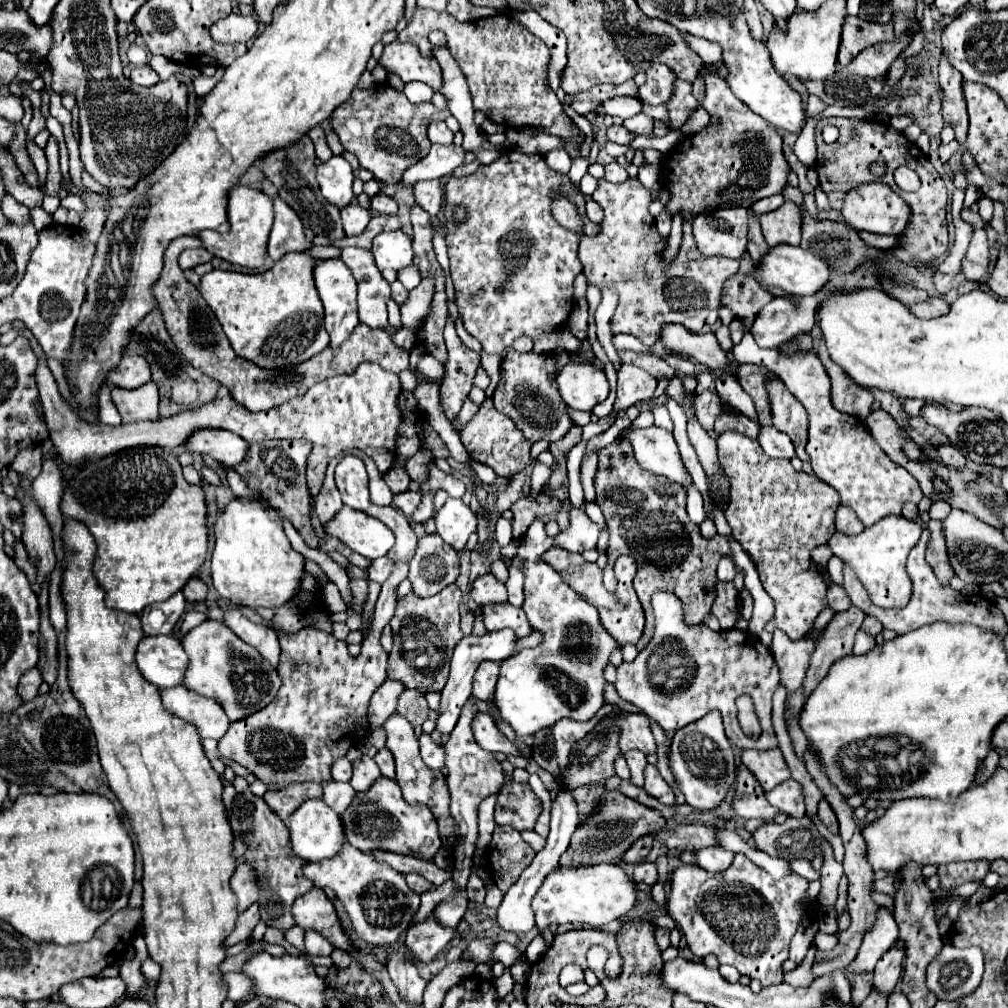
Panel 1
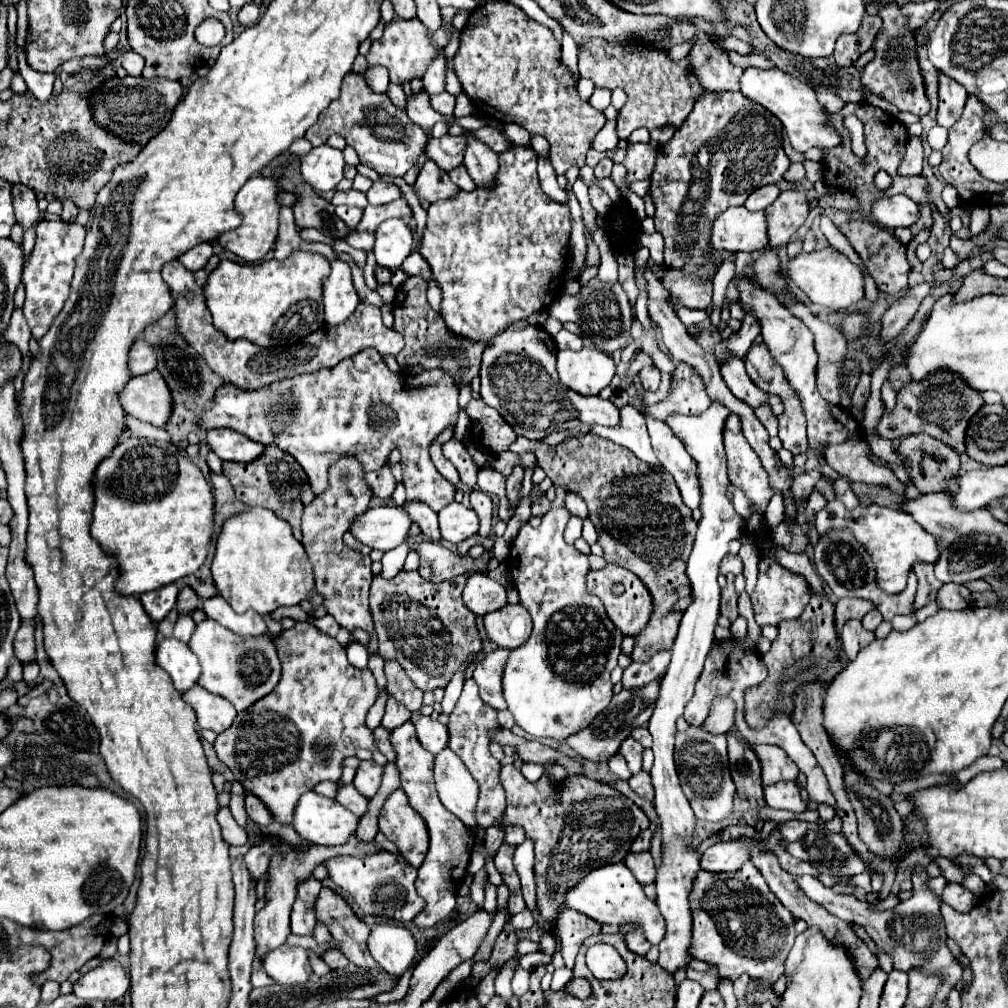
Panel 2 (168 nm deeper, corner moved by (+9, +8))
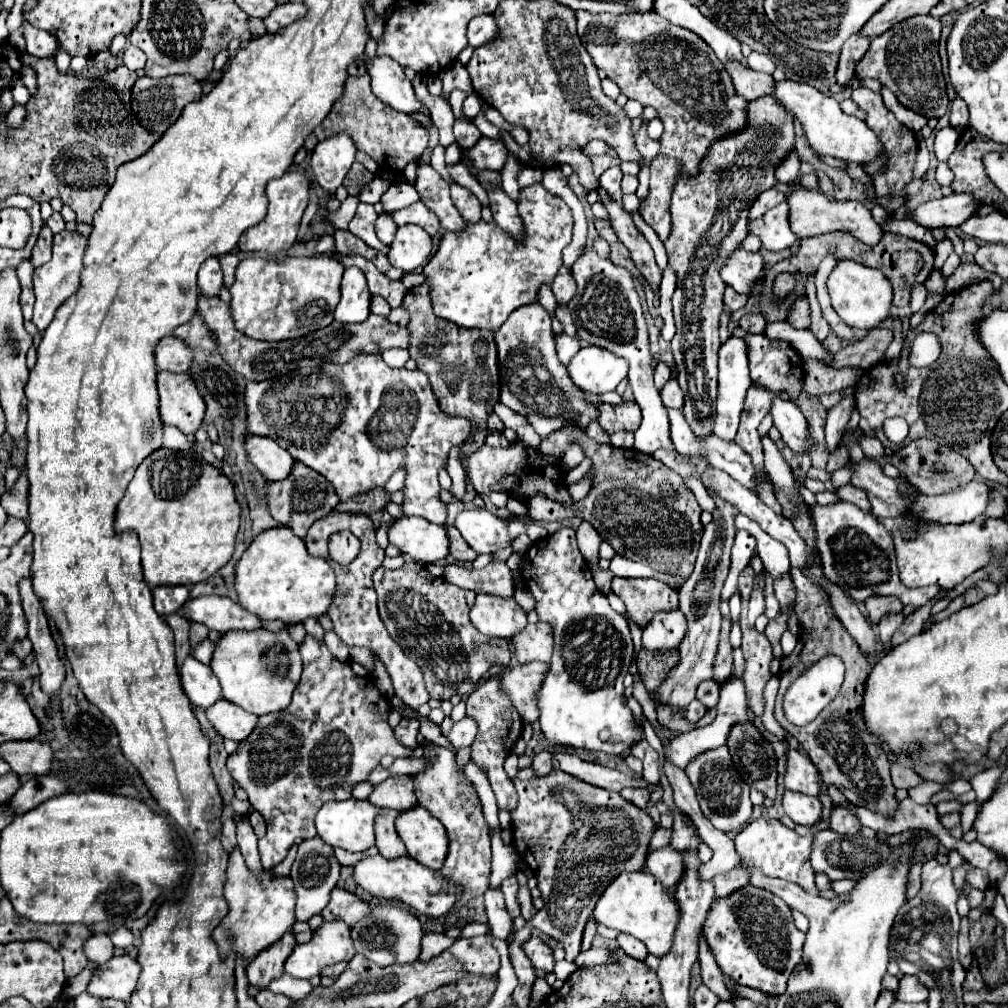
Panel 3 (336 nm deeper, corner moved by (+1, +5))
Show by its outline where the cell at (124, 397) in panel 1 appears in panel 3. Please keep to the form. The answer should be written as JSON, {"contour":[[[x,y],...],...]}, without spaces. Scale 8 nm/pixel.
{"contour":[[[159,372],[157,392],[159,392],[159,416],[163,424],[177,426],[183,434],[195,434],[201,428],[205,402],[187,374]]]}

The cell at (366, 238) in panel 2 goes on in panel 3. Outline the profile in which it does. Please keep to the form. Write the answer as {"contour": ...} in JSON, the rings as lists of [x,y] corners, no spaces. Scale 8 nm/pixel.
{"contour":[[[381,214],[381,216],[377,218],[377,224],[375,224],[375,234],[377,234],[377,238],[379,238],[383,244],[391,244],[395,232],[397,232],[397,224],[393,224],[393,220],[391,220],[387,214]]]}

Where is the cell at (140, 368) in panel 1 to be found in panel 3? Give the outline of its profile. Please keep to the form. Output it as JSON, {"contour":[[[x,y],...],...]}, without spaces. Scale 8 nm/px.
{"contour":[[[173,334],[161,338],[155,348],[155,364],[159,372],[187,372],[191,366],[191,358],[191,350]]]}

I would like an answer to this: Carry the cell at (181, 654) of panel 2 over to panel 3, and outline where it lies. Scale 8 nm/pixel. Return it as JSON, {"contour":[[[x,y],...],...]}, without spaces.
{"contour":[[[187,656],[179,668],[181,684],[193,706],[209,708],[221,698],[221,686],[217,676],[207,664],[201,664],[197,658]]]}

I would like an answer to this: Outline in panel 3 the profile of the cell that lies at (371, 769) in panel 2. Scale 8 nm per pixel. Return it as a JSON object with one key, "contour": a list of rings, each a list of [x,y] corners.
{"contour":[[[393,776],[389,780],[383,780],[381,784],[375,784],[369,796],[369,802],[379,808],[393,808],[397,812],[409,810],[411,806],[417,804],[417,798],[413,792],[413,778]]]}

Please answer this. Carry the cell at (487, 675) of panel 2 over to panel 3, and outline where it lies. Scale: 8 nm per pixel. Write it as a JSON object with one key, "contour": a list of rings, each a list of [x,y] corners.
{"contour":[[[529,662],[529,664],[517,664],[513,668],[505,668],[499,676],[499,688],[501,694],[509,696],[511,704],[517,708],[519,716],[531,724],[537,720],[539,710],[533,704],[537,686],[541,684],[549,664],[545,662]]]}

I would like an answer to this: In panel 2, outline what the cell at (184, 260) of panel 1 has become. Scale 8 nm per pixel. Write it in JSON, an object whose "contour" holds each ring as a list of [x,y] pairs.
{"contour":[[[205,243],[205,245],[195,245],[193,249],[189,249],[189,253],[181,255],[179,261],[181,261],[189,271],[199,271],[199,269],[203,269],[203,267],[207,265],[207,261],[209,261],[211,255],[213,255],[213,249],[211,249],[209,243]]]}

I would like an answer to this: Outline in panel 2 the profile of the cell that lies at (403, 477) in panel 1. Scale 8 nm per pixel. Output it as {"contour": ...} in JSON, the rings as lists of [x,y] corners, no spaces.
{"contour":[[[387,465],[379,471],[365,473],[365,483],[369,485],[373,497],[379,497],[379,499],[389,499],[391,493],[395,491],[395,479]]]}

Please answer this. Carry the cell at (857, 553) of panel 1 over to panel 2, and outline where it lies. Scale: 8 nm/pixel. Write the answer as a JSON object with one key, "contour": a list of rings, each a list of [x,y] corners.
{"contour":[[[829,501],[817,515],[817,533],[825,533],[825,529],[843,529],[849,527],[853,529],[857,541],[873,555],[873,563],[877,569],[877,583],[881,589],[887,593],[901,593],[907,585],[909,571],[913,569],[915,563],[929,563],[935,565],[937,557],[941,555],[939,547],[939,537],[927,533],[911,515],[891,509],[891,507],[881,507],[881,505],[859,505],[853,511],[845,509],[841,501]]]}

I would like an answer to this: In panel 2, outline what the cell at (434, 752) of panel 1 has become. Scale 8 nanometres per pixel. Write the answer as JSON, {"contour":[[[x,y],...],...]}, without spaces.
{"contour":[[[413,711],[411,713],[411,723],[417,729],[417,737],[421,741],[421,745],[425,745],[425,749],[429,749],[431,753],[439,753],[447,747],[449,743],[449,729],[447,725],[441,725],[439,721],[433,721],[431,717],[425,717],[421,711]]]}

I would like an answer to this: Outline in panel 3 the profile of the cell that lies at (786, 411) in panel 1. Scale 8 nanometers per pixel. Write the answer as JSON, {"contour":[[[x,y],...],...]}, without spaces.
{"contour":[[[735,328],[733,334],[739,334],[745,338],[745,342],[749,344],[749,370],[751,370],[751,380],[755,380],[757,384],[761,384],[767,390],[773,392],[787,392],[791,396],[791,400],[795,402],[803,390],[803,378],[805,378],[805,370],[803,370],[803,360],[799,356],[799,352],[783,340],[769,340],[763,334],[749,334],[741,328]]]}

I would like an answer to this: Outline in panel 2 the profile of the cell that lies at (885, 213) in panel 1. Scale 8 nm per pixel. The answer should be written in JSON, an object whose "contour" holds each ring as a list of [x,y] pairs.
{"contour":[[[905,195],[895,197],[883,197],[875,201],[873,215],[877,217],[877,223],[883,227],[909,227],[915,225],[921,217],[921,205],[917,205],[913,199]]]}

